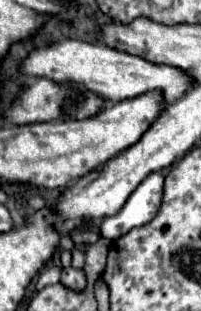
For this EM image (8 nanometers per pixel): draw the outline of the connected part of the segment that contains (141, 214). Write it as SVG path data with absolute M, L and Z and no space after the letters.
M158 171L150 173L130 193L124 207L116 215L102 219L100 235L108 241L116 241L118 237L128 233L130 229L136 229L136 227L150 223L160 209L162 187L164 187L164 175Z

